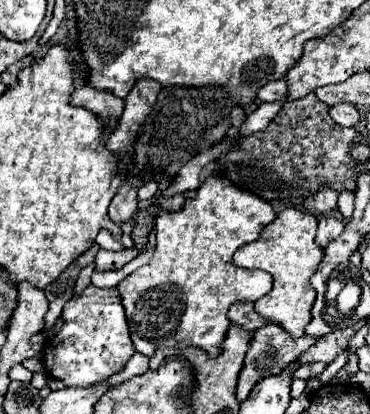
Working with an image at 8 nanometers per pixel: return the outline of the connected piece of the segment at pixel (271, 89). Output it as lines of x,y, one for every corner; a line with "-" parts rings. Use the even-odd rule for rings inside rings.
277,79
277,81
269,81
267,85
263,85
259,91
257,91
257,99
259,101
279,101
283,99
287,93
287,85
283,79

